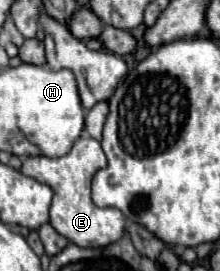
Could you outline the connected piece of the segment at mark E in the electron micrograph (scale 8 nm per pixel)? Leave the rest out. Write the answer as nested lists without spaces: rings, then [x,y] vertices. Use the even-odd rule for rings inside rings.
[[[81,136],[69,154],[61,158],[35,156],[23,162],[21,172],[41,184],[47,184],[53,190],[53,204],[49,212],[49,224],[65,236],[71,244],[79,248],[103,248],[117,242],[123,236],[125,220],[123,214],[115,208],[97,208],[91,200],[91,178],[93,174],[107,164],[103,148],[97,140]]]

